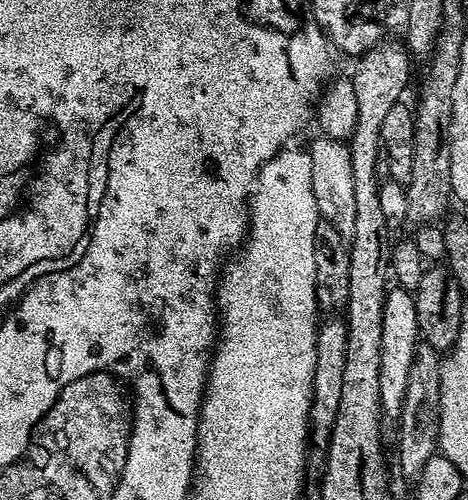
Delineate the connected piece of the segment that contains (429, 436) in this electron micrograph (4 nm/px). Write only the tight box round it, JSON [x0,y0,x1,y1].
[397,346,441,479]

